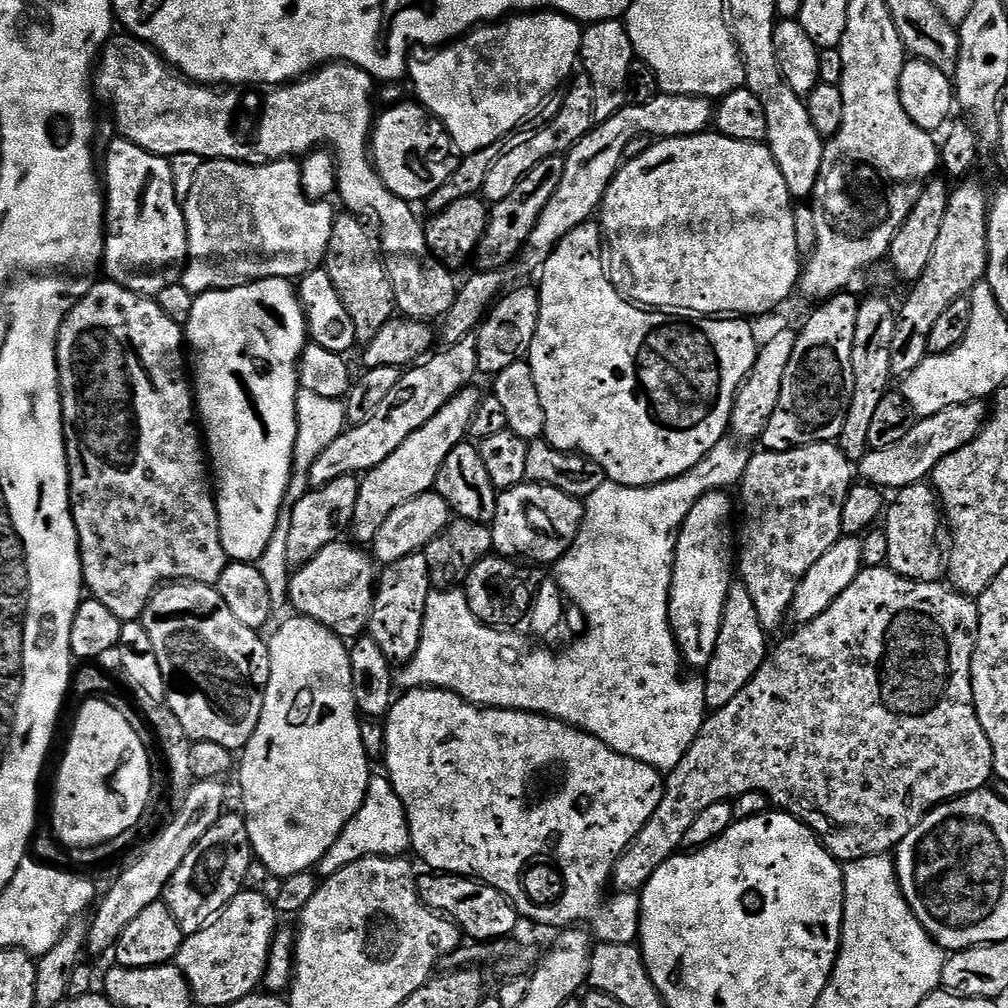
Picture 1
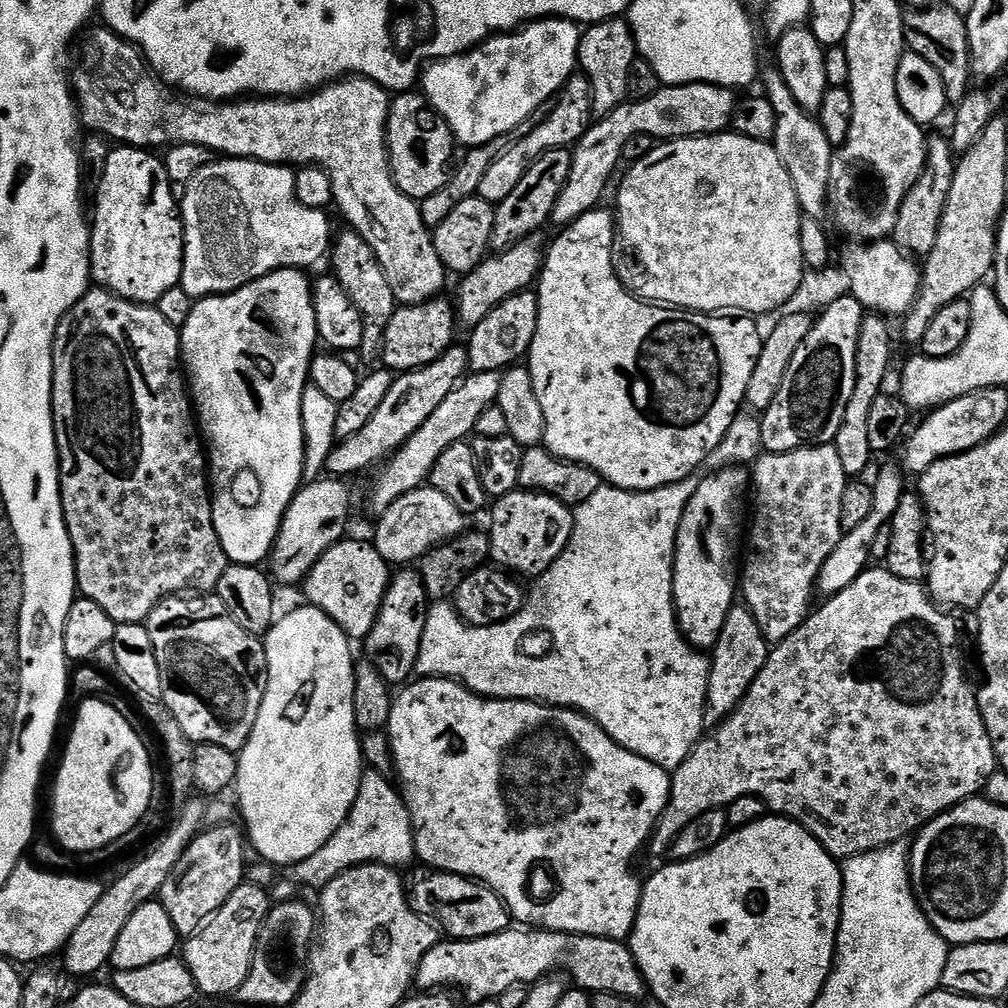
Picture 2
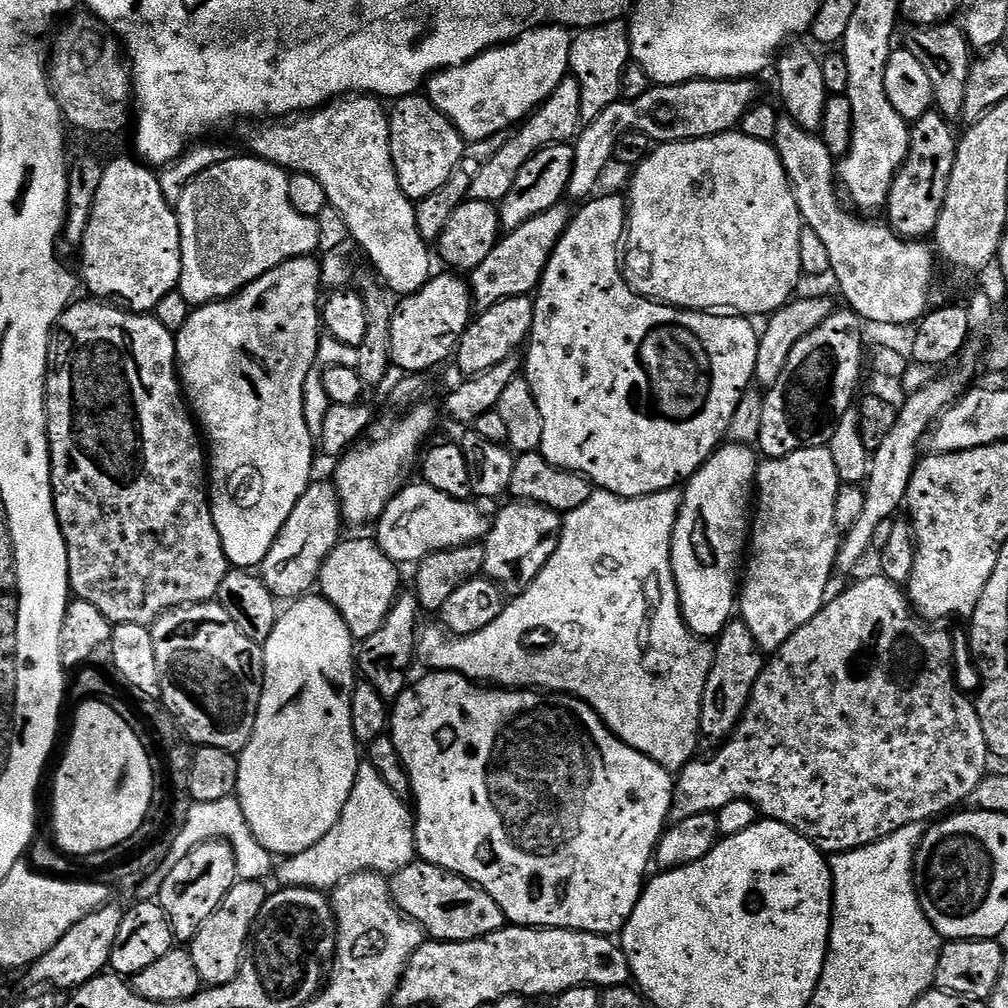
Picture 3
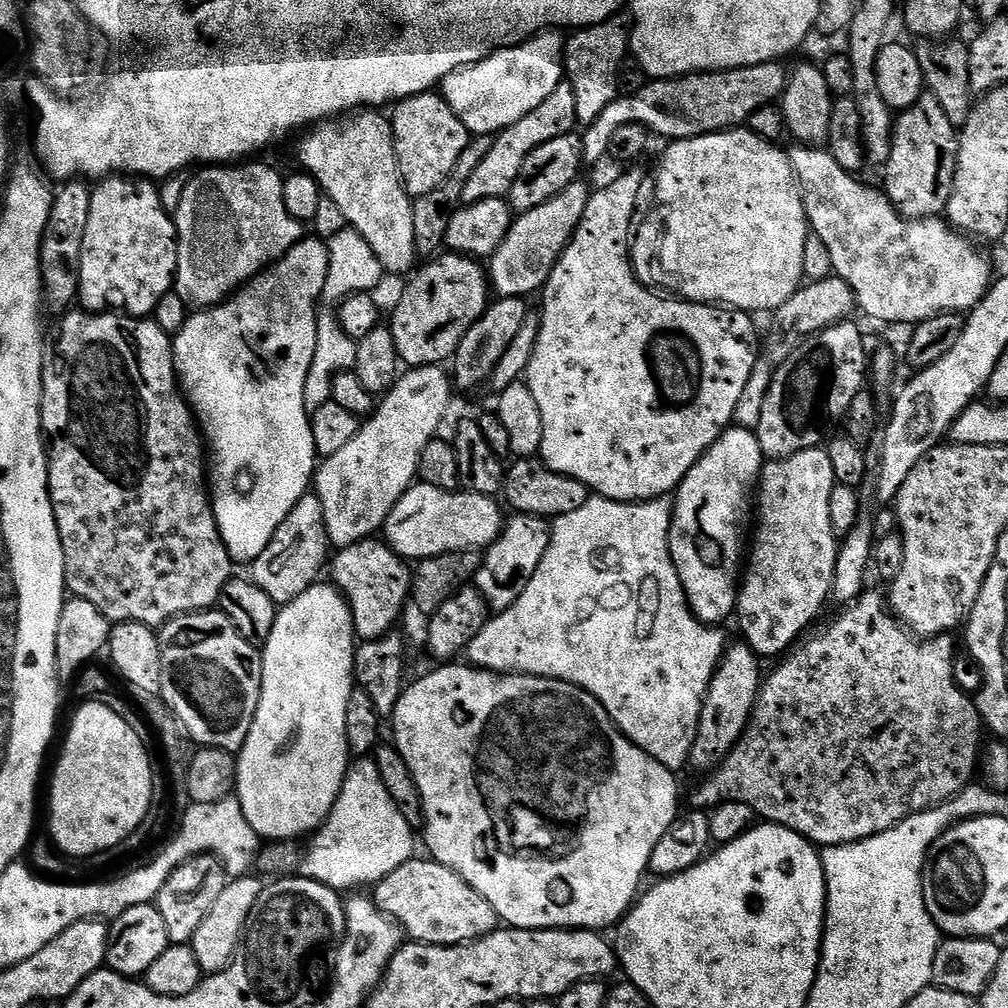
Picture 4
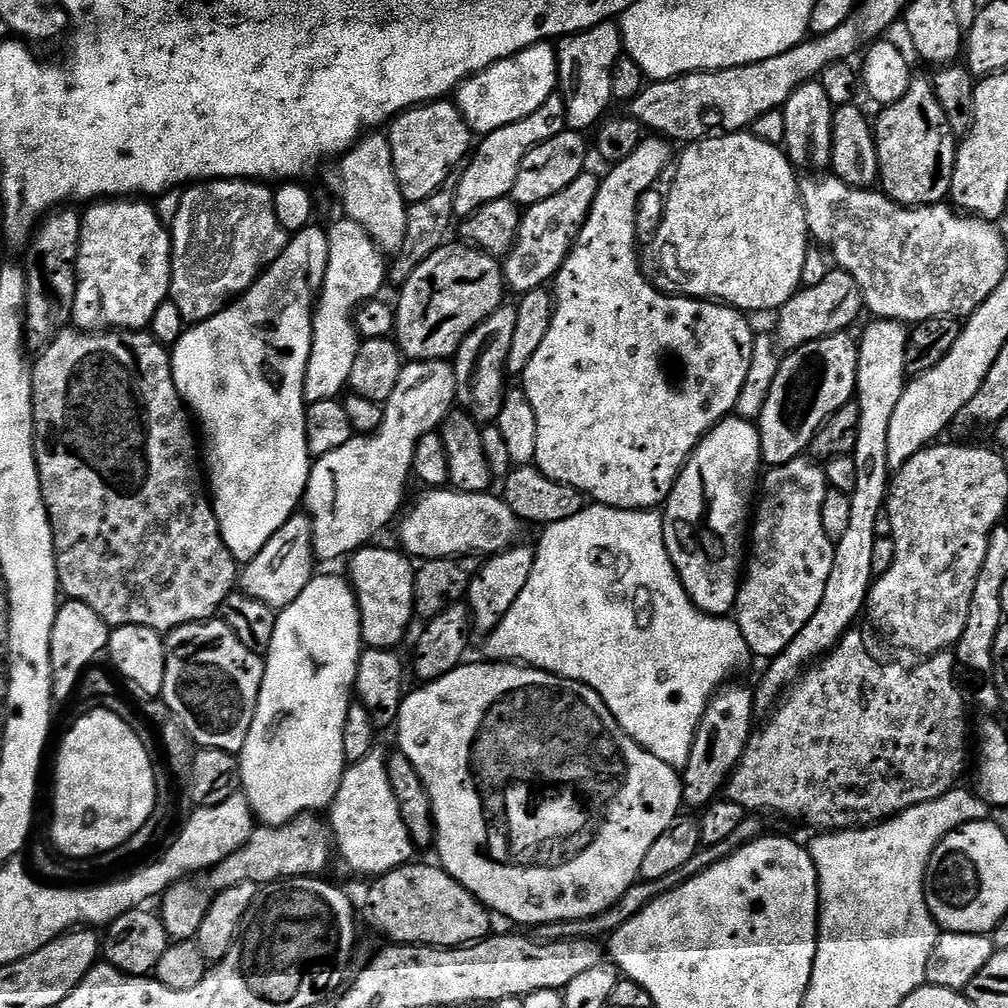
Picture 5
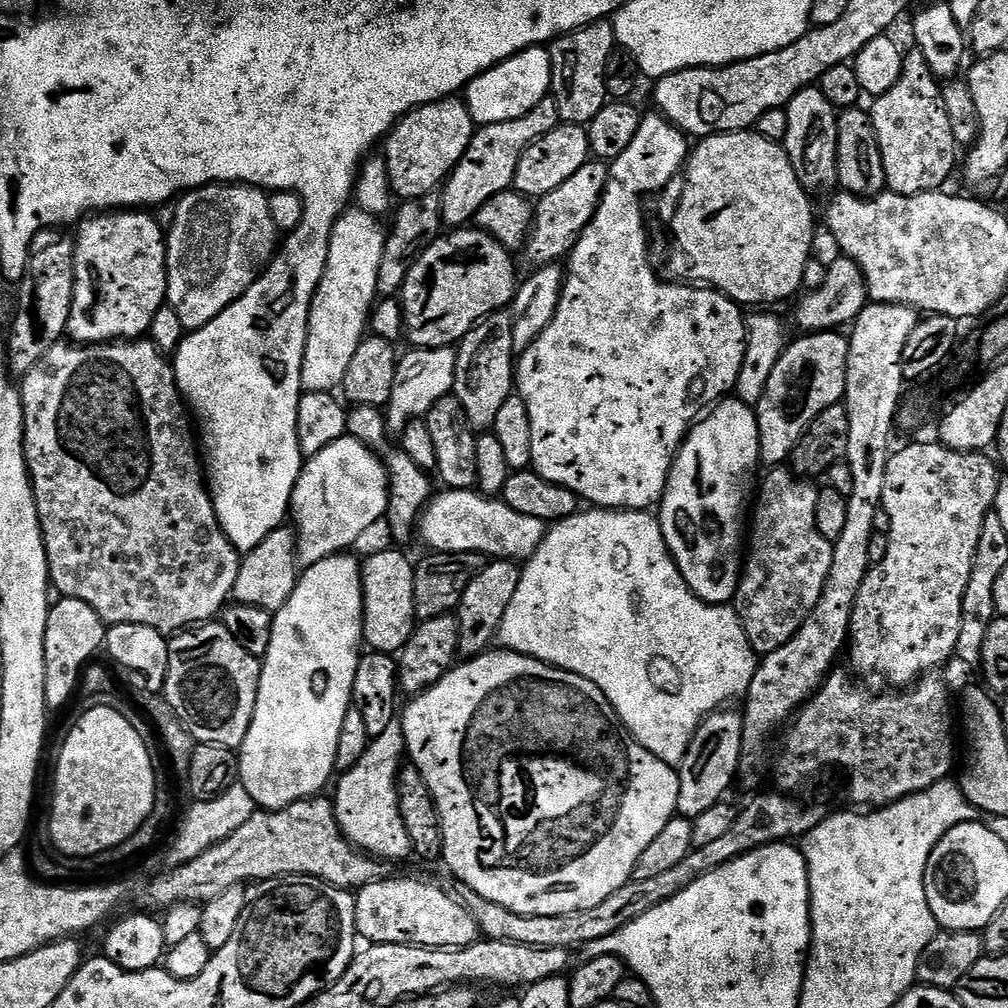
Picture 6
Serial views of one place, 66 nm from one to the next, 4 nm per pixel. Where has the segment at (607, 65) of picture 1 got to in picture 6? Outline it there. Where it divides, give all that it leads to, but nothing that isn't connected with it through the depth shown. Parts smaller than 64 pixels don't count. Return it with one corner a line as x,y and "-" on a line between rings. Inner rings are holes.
611,19
596,20
585,28
578,28
567,36
557,36
551,41
550,99
558,106
558,114
563,123
587,126
594,114
598,114
598,110
609,103
606,94
606,62
616,47
616,31
612,29

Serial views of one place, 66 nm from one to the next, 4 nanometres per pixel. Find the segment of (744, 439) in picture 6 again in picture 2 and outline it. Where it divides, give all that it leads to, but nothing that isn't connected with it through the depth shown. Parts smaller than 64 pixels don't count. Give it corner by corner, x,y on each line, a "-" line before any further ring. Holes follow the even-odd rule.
731,467
705,475
705,480
697,483
676,535
676,565
672,568
676,623
685,640
701,650
716,647
726,614
738,596
736,547
742,544
740,515
744,512
744,495
750,492
750,476
744,472
743,467

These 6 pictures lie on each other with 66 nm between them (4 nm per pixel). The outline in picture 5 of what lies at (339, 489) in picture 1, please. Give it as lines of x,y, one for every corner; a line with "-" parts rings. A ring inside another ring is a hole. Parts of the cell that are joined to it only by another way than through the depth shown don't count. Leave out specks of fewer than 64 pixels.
307,514
290,517
283,526
262,546
253,560
243,565
238,576
238,584
250,598
266,602
266,606
288,608
302,590
312,581
314,575
314,549
312,547
312,520

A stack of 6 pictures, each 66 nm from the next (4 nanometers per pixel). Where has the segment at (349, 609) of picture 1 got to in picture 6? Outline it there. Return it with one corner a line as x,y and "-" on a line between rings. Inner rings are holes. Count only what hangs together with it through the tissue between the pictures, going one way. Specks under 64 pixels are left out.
376,552
363,561
360,581
364,587
364,639
371,651
399,653
412,636
417,623
414,610
416,569
400,552

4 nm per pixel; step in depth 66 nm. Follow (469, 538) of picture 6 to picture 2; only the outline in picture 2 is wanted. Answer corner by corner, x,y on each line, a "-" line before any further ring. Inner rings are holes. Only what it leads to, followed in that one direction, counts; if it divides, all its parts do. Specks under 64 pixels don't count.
431,486
416,488
410,494
398,498
398,502
394,502
394,506
390,506
390,510
382,513
377,520
380,521
376,524
374,543
378,554
382,554
389,566
415,565
423,560
431,548
446,544
458,536
465,535
466,532
464,512
458,510
458,506
450,502
446,494

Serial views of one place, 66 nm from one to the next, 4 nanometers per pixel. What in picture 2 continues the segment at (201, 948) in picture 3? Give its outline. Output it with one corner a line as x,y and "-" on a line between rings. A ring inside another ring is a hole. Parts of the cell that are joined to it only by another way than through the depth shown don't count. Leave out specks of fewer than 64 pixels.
251,882
242,883
200,931
187,937
185,944
188,945
185,946
184,952
182,948
182,959
188,965
190,974
194,974
196,990
201,997
239,993
242,982
246,982
250,974
256,943
264,929
269,907
266,889

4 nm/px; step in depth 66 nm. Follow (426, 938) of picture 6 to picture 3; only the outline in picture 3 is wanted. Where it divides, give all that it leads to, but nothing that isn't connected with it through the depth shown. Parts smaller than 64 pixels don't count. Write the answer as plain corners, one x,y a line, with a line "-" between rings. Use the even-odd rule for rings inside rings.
413,862
395,873
390,880
392,900
410,920
416,921
425,933
436,942
466,942
477,940
505,927
504,912
476,884
471,884
453,872
447,872
439,864

